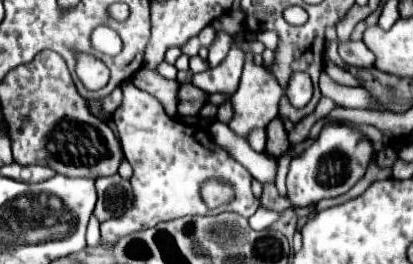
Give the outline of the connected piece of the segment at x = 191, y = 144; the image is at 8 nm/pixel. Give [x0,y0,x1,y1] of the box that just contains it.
[101,83,259,243]

